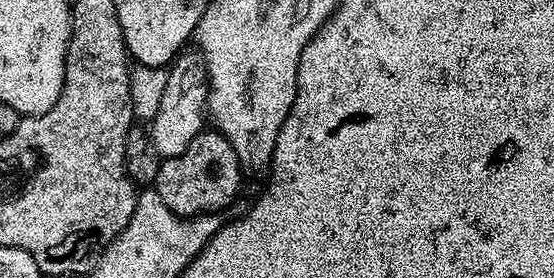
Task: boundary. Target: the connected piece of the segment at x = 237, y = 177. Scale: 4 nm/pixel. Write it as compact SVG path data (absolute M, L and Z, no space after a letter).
M203 129L196 137L192 137L192 145L188 145L188 149L180 153L180 157L163 159L159 162L152 190L160 197L160 201L164 201L164 205L168 205L168 209L172 209L172 213L193 217L221 212L223 210L221 207L228 206L237 197L242 178L244 178L244 172L238 164L236 149L232 149L229 141L216 129Z

